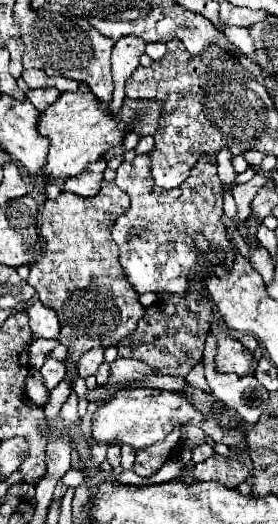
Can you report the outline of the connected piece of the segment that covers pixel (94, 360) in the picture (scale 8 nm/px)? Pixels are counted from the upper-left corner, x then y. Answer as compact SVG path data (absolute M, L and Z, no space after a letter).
M98 348L98 350L90 350L86 352L80 362L78 362L78 376L80 378L88 378L92 374L96 374L98 366L104 362L104 350Z

